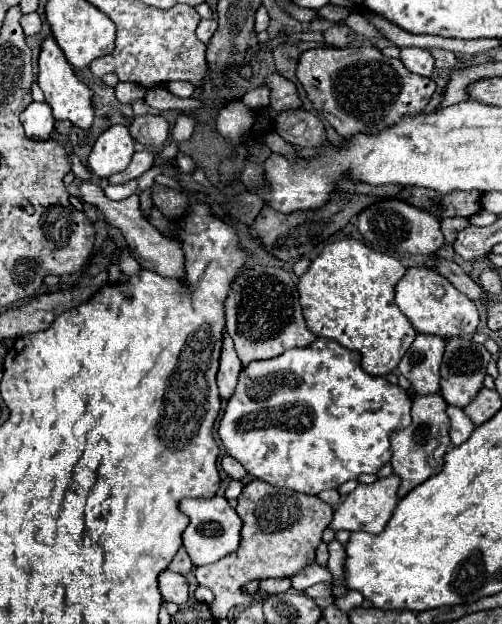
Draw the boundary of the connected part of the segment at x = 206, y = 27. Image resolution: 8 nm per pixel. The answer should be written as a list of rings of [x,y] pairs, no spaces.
[[[202,20],[196,28],[196,38],[202,42],[202,44],[208,44],[208,40],[212,38],[212,34],[216,32],[216,26],[218,22],[216,20]]]

